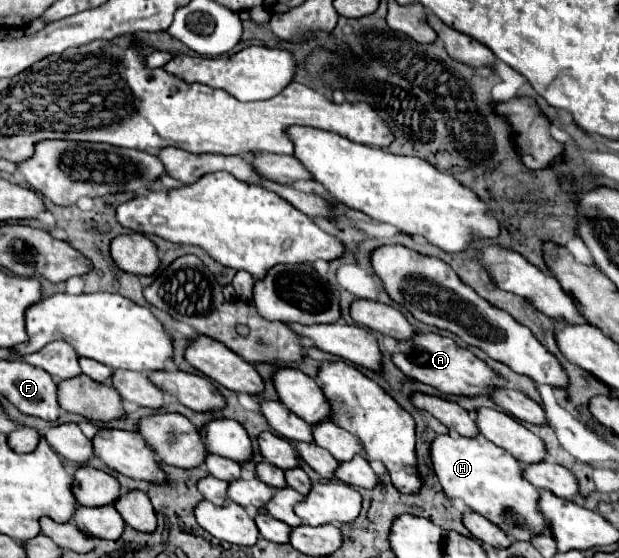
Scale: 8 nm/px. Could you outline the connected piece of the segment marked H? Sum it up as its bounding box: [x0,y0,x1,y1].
[430,434,548,540]

